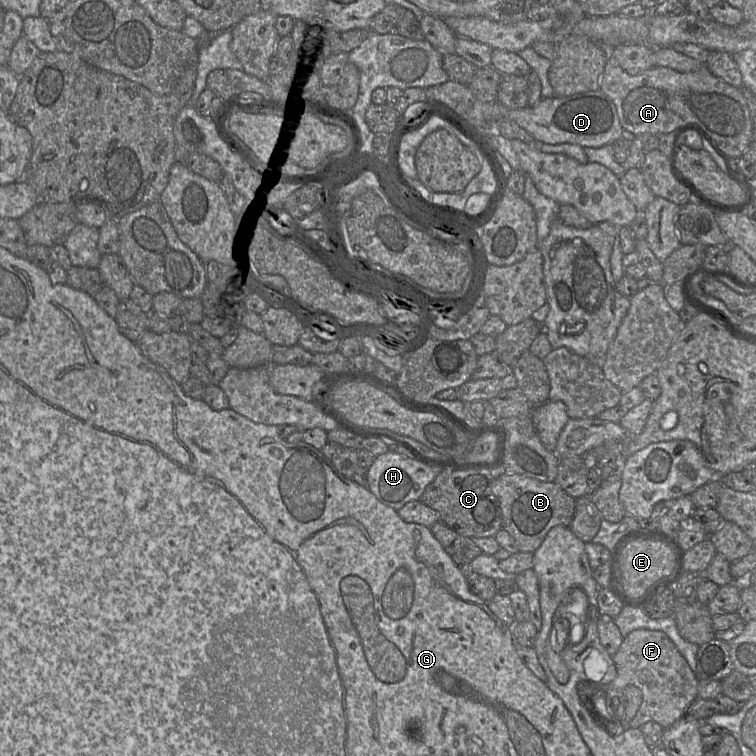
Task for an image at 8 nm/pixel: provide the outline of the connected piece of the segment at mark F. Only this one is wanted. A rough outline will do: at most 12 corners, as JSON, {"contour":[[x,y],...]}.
{"contour":[[636,629],[592,702],[613,735],[687,715],[699,680],[663,631]]}

